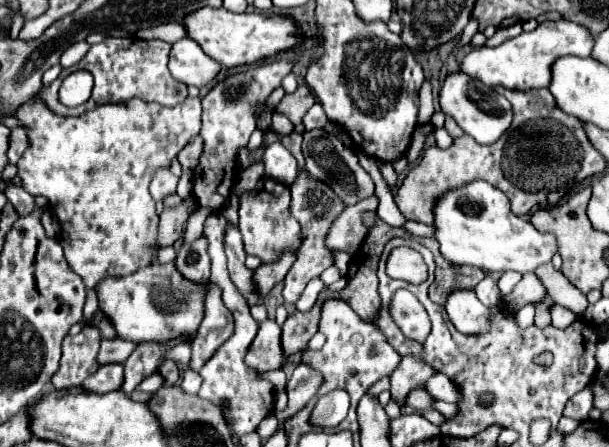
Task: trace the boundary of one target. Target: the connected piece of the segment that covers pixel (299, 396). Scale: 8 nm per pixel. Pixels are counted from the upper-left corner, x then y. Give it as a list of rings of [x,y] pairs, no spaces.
[[[300,363],[294,369],[294,375],[292,375],[292,379],[286,385],[288,407],[284,411],[280,411],[280,413],[274,413],[276,419],[278,419],[278,423],[280,423],[280,429],[284,427],[284,423],[294,413],[298,413],[318,393],[318,389],[320,389],[322,383],[324,383],[324,377],[320,377],[320,373],[316,373],[310,365]]]

